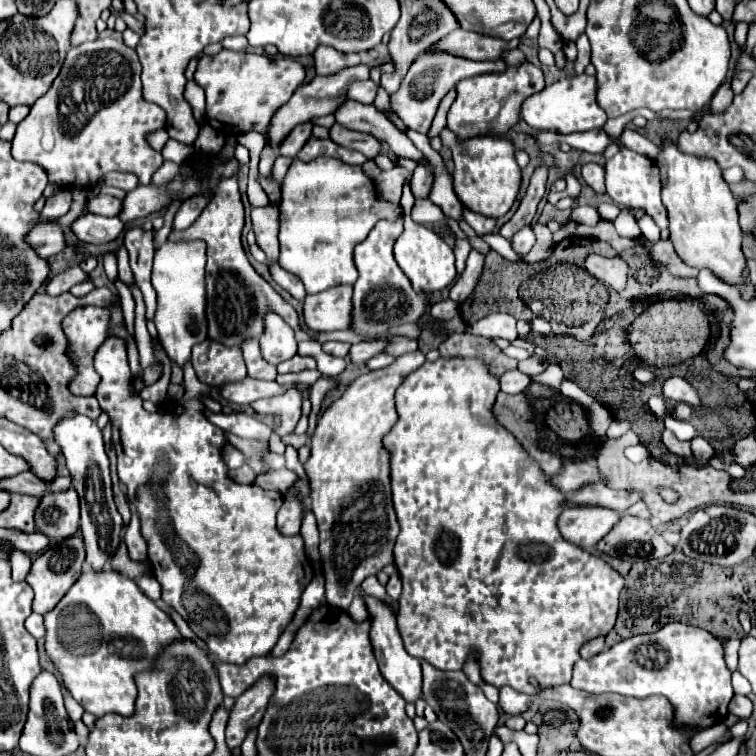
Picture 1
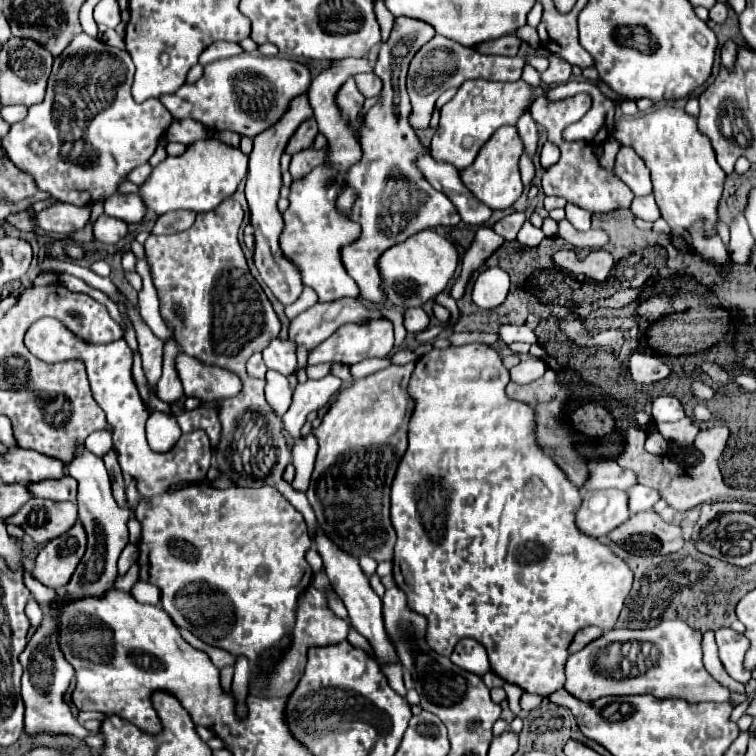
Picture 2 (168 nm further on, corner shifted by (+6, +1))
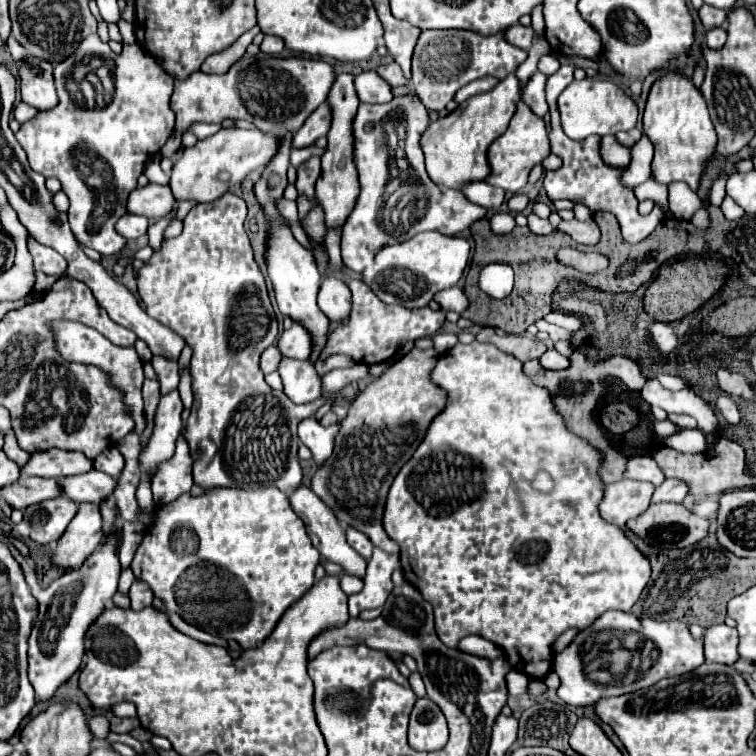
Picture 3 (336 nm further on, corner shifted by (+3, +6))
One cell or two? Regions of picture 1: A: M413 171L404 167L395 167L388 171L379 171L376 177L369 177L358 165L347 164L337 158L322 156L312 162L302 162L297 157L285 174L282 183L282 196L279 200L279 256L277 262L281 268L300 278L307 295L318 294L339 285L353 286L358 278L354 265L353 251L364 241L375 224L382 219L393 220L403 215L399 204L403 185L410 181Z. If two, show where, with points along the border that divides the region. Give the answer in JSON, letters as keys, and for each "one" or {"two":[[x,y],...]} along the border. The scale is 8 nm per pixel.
{"A":{"two":[[372,178],[375,193],[380,199],[398,203]]}}

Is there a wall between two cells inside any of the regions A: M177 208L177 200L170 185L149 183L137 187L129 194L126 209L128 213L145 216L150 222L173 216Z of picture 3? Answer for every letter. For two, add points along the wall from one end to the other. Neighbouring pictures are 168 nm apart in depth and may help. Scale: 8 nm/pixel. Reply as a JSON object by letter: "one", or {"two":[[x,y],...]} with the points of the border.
{"A":"one"}

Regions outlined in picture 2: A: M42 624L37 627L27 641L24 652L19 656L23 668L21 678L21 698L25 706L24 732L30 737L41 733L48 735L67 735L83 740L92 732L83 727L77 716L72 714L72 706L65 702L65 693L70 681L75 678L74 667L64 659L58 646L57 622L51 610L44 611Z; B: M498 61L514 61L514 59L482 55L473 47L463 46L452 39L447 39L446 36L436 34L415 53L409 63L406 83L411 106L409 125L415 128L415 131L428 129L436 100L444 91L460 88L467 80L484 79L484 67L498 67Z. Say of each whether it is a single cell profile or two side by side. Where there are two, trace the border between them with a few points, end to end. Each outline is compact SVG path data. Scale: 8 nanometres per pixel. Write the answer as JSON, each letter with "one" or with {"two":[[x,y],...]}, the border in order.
{"A":"one","B":"one"}

